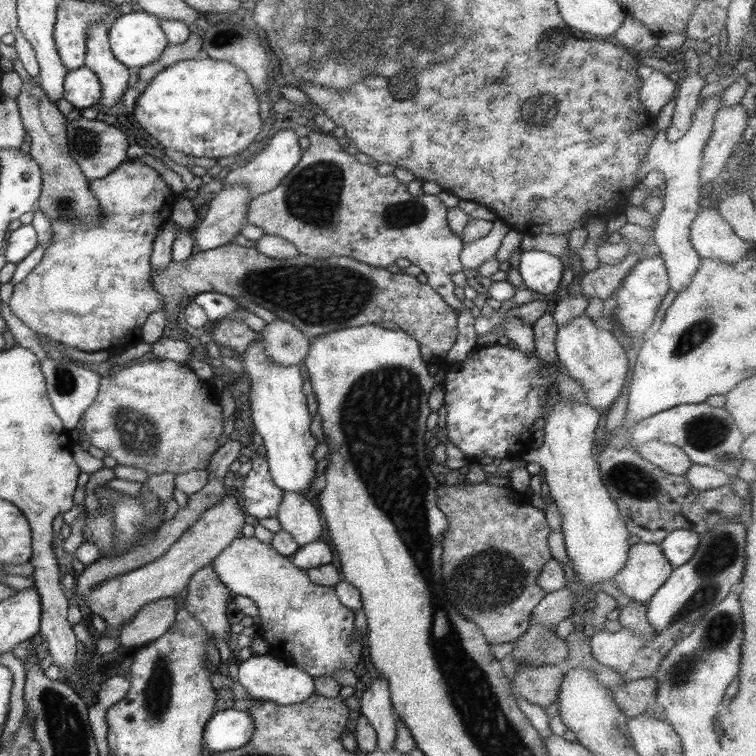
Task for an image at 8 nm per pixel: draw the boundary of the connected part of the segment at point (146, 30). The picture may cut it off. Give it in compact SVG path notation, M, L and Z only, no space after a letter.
M147 12L120 15L108 26L114 56L131 71L154 62L169 45L159 18Z

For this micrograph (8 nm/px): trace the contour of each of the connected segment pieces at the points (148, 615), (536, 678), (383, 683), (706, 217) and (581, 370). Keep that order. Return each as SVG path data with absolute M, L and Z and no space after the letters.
M173 597L148 603L138 614L122 627L119 641L122 646L133 650L160 638L175 622L176 600Z
M521 664L515 668L513 681L518 688L519 696L545 708L557 702L558 687L564 675L556 664L540 666Z
M379 674L361 699L364 715L377 734L377 749L388 752L396 742L396 720L392 716L392 703L388 681Z
M705 205L692 221L690 242L697 253L704 258L727 263L738 262L748 250L748 243L742 240L713 207Z
M584 312L578 318L572 318L566 326L558 328L556 353L564 370L585 390L588 405L596 407L602 415L621 394L624 386L628 374L625 346L618 342L613 332L598 327Z

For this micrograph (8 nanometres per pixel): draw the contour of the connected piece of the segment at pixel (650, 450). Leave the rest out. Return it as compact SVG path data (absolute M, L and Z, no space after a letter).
M651 440L642 446L637 446L634 450L644 460L670 474L686 475L693 466L690 458L681 448L664 444L659 440Z

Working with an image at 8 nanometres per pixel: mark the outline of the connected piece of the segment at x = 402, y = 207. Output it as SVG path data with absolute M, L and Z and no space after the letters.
M310 129L310 147L304 151L299 163L268 192L254 197L248 204L247 220L262 228L265 235L276 235L288 240L300 255L329 260L332 257L354 258L364 264L386 268L398 260L408 258L427 276L431 286L452 308L461 310L463 303L454 295L456 285L452 276L464 270L460 255L465 245L461 238L449 227L449 208L440 201L438 195L420 194L418 198L399 181L394 173L379 175L376 165L362 164L355 155L346 153L338 141L322 131Z

